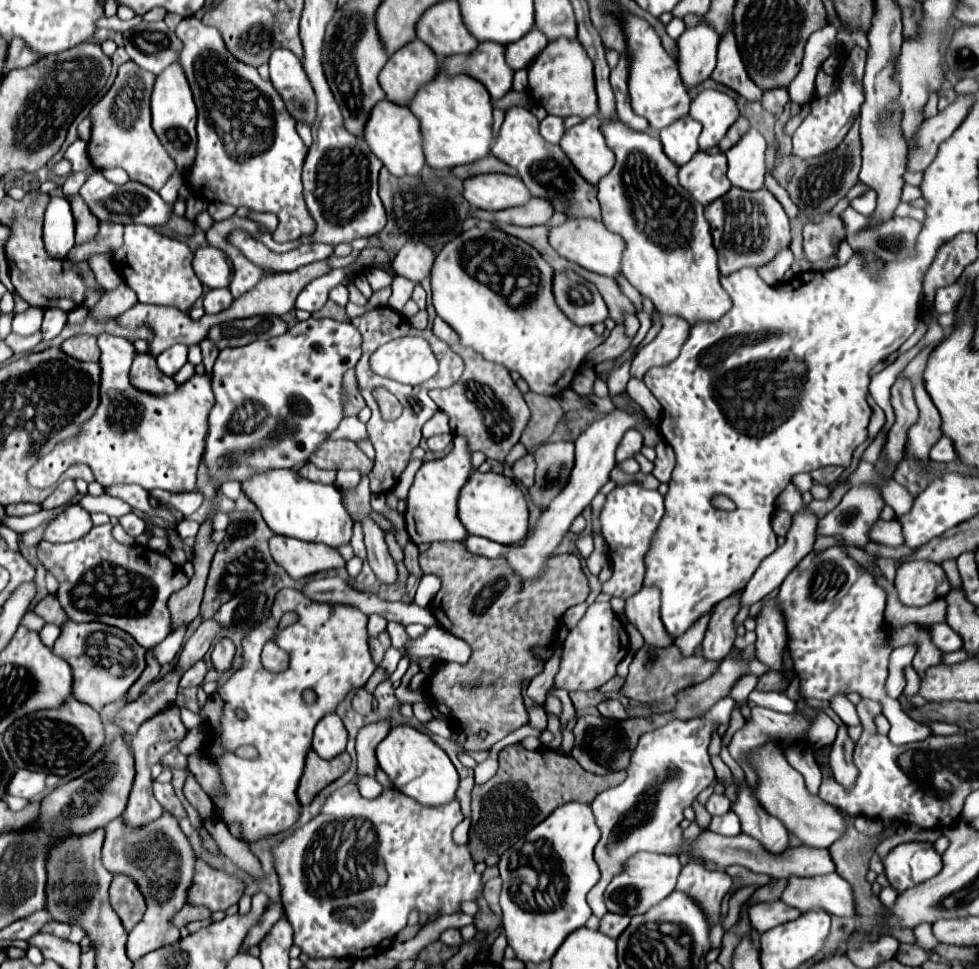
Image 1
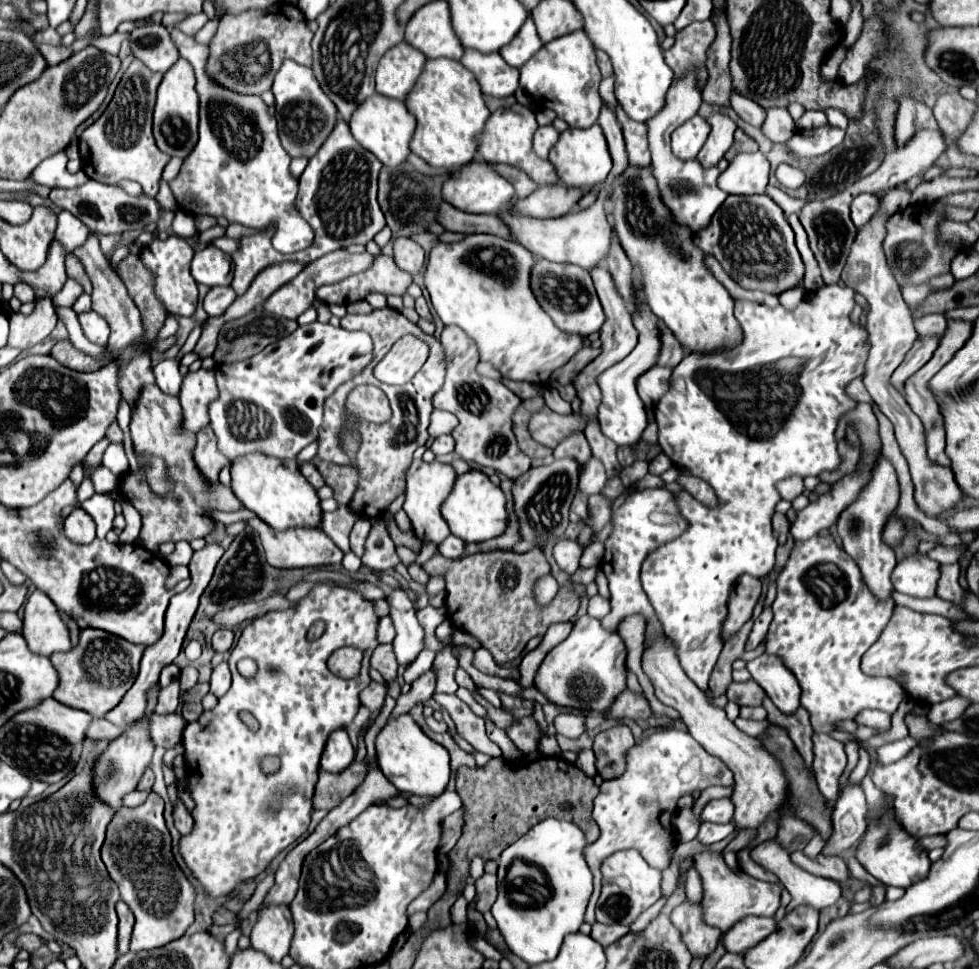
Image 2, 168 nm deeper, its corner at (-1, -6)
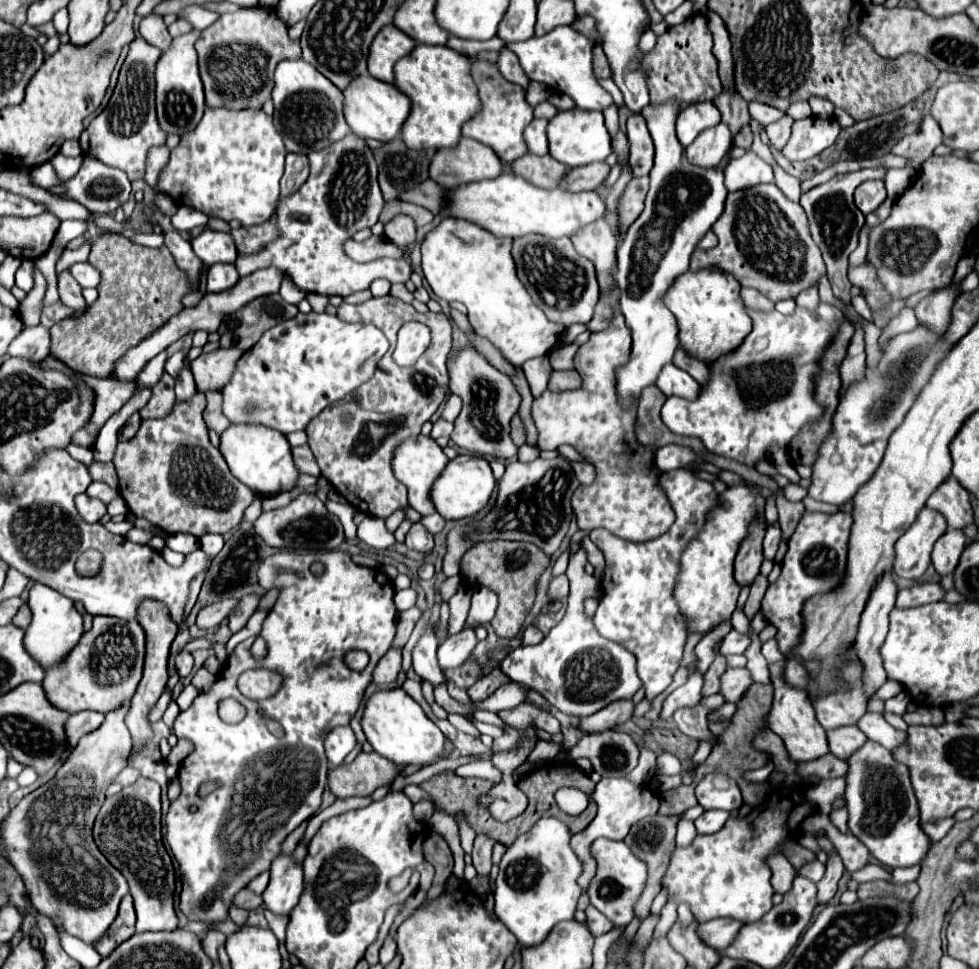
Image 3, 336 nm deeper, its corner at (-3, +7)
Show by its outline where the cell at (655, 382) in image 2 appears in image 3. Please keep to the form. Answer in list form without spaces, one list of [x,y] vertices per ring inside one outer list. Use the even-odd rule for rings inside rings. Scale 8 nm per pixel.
[[[673,363],[665,365],[663,371],[657,377],[657,387],[667,395],[675,395],[675,397],[683,397],[683,399],[697,399],[701,385],[687,375],[685,371],[681,371],[679,367],[675,367]]]

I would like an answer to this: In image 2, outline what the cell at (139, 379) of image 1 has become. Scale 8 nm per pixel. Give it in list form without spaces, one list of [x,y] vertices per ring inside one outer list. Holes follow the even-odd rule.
[[[155,384],[139,392],[139,398],[135,402],[135,412],[131,414],[131,426],[129,426],[133,448],[141,460],[149,456],[163,456],[163,460],[167,460],[169,474],[175,480],[175,490],[171,494],[157,496],[147,486],[143,470],[139,470],[137,474],[127,472],[121,478],[123,496],[143,516],[143,528],[139,532],[139,540],[151,552],[157,552],[159,544],[163,542],[179,542],[179,540],[191,542],[193,538],[203,538],[207,532],[211,532],[213,524],[211,524],[211,518],[203,514],[205,510],[239,510],[241,506],[241,502],[235,498],[235,494],[229,488],[225,488],[223,484],[219,484],[217,488],[211,488],[203,480],[203,476],[199,474],[191,458],[195,436],[181,432],[179,420],[181,420],[181,406],[177,396],[167,396]]]

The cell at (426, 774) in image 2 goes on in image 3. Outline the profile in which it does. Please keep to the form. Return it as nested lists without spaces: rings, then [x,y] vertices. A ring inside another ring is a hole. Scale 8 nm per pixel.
[[[381,689],[375,691],[367,701],[361,717],[361,729],[371,743],[373,751],[397,765],[423,765],[441,757],[445,747],[445,735],[441,729],[423,713],[403,689]]]

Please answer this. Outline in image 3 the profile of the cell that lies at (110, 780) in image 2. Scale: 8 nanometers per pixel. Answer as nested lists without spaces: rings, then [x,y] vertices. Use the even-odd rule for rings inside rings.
[[[145,601],[141,603],[139,611],[137,611],[137,621],[139,625],[143,627],[145,635],[147,635],[147,655],[145,655],[145,669],[143,669],[143,679],[133,695],[133,701],[131,701],[131,735],[135,737],[135,741],[139,745],[145,745],[151,737],[153,737],[153,731],[151,731],[151,723],[147,721],[147,713],[151,711],[151,707],[157,703],[157,699],[161,697],[161,693],[165,691],[165,685],[167,685],[167,657],[169,657],[169,645],[171,641],[175,639],[177,635],[177,623],[173,619],[169,619],[169,611],[165,611],[165,605],[163,603],[157,603],[157,601]]]

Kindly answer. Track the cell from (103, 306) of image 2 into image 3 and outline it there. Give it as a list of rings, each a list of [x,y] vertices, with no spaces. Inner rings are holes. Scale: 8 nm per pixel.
[[[163,373],[159,383],[153,387],[153,395],[151,395],[149,403],[139,411],[141,419],[161,419],[161,417],[169,415],[169,411],[173,409],[173,403],[175,403],[173,387],[175,387],[175,379],[167,373]]]

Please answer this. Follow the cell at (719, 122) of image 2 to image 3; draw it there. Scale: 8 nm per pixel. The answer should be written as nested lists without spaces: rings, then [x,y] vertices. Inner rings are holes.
[[[725,123],[705,129],[693,145],[685,149],[685,157],[699,167],[715,167],[731,145],[731,133]]]

